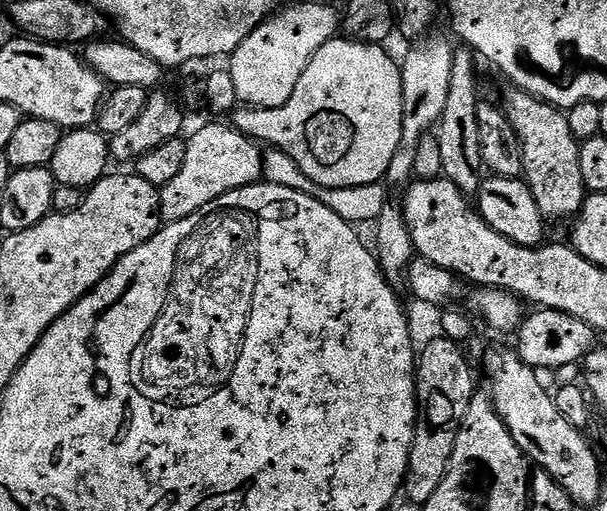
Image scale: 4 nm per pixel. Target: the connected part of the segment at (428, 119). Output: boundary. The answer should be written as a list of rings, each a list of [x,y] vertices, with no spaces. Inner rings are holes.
[[[428,36],[418,42],[421,44],[413,48],[401,61],[403,145],[397,149],[387,170],[385,179],[388,184],[403,182],[406,184],[412,178],[416,144],[419,143],[424,133],[430,132],[427,131],[430,127],[432,130],[439,123],[442,111],[445,109],[454,48],[449,45],[447,40],[433,36]]]

